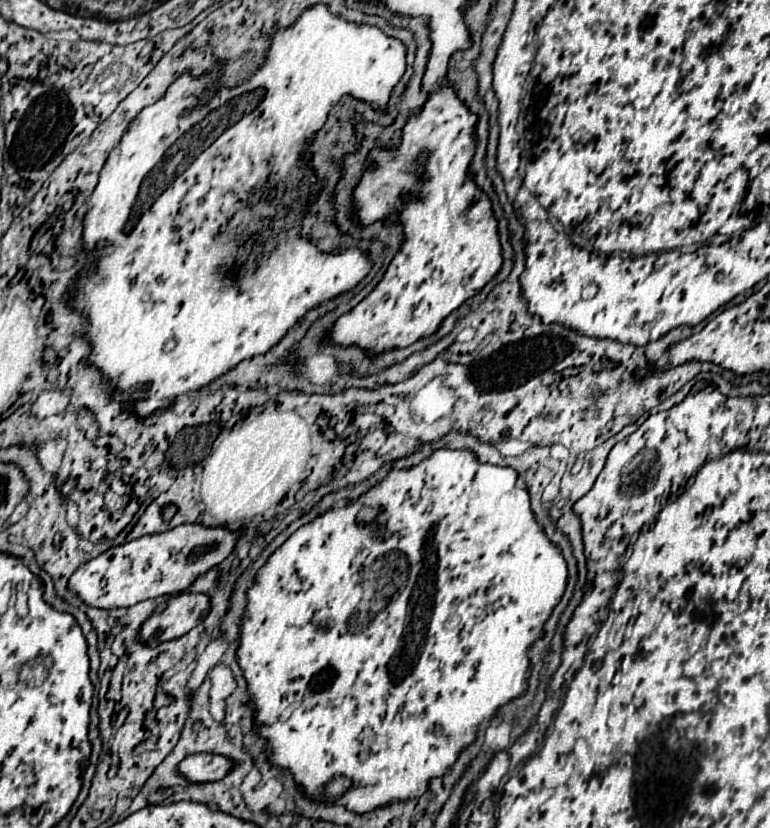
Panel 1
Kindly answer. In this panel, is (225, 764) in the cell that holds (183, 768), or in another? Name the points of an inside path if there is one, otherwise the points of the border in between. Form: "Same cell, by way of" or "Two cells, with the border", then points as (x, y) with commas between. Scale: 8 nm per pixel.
Same cell, by way of (197, 770), (215, 765)

